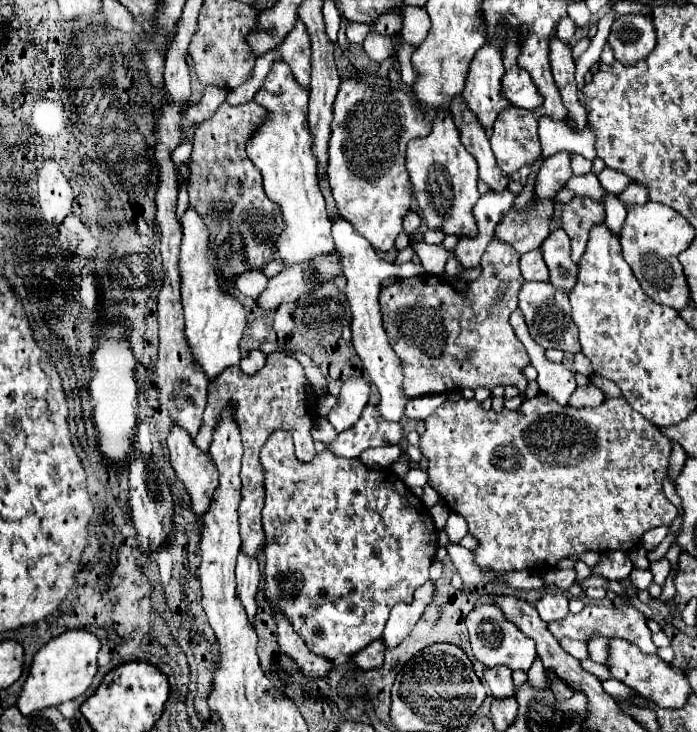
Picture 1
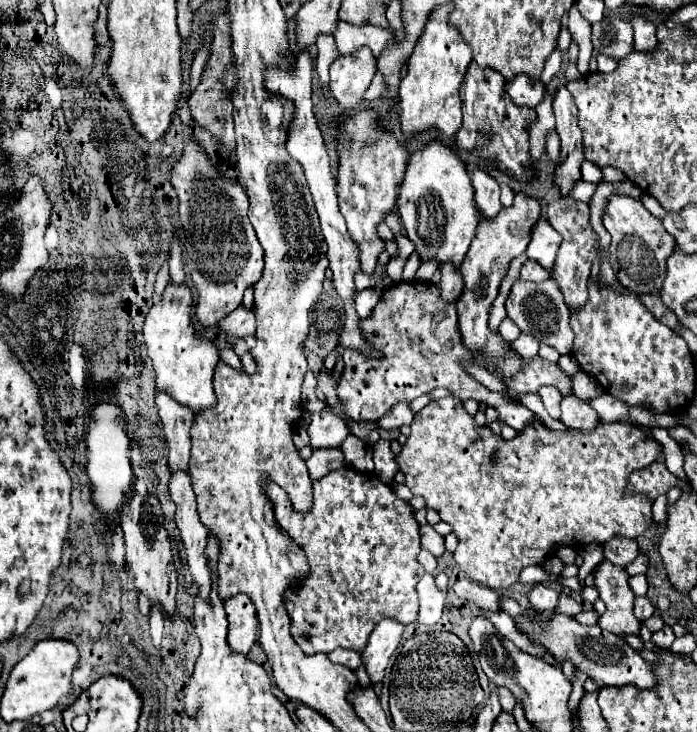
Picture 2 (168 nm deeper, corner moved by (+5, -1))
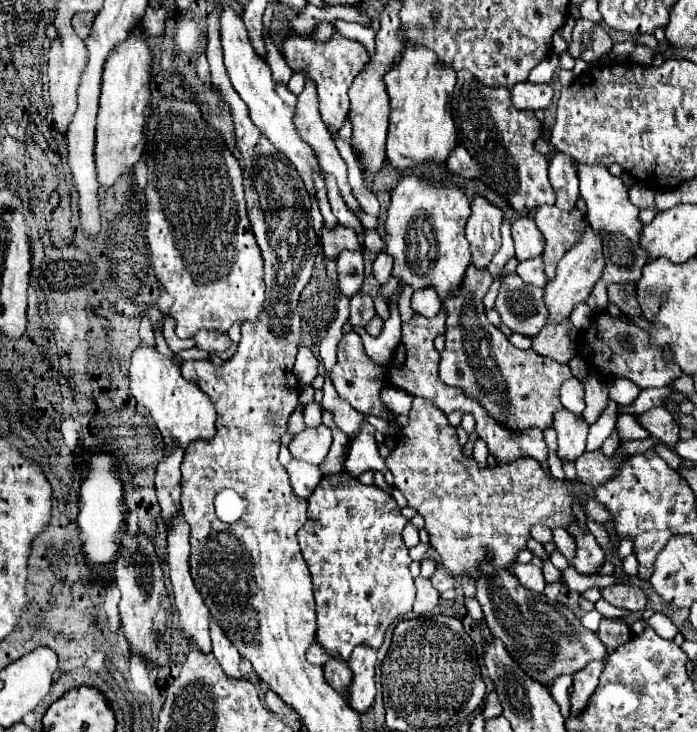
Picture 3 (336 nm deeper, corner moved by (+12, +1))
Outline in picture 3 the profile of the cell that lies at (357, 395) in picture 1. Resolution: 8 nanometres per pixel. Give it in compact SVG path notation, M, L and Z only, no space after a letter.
M320 424L316 428L306 428L300 434L296 434L290 442L290 452L294 458L304 462L316 462L322 464L332 444L332 432L328 426Z

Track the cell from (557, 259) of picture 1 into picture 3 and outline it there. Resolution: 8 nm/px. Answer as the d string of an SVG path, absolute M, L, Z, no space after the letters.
M520 216L516 222L512 222L512 238L516 246L516 258L520 262L540 256L546 246L546 238L534 224L532 216Z

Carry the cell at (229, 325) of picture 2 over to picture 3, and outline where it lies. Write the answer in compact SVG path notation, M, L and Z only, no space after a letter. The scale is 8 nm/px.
M200 330L196 332L194 338L196 338L196 346L206 352L222 352L228 350L232 344L228 332L222 330Z

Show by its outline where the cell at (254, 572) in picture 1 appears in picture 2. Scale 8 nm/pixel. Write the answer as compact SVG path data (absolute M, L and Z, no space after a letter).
M243 594L233 596L225 602L225 612L229 620L227 644L233 652L249 654L251 646L257 642L257 618L251 600Z

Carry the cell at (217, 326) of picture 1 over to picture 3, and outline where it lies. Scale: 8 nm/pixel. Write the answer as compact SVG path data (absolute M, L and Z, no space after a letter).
M144 340L132 354L130 392L138 404L150 410L150 416L154 418L154 424L158 426L166 442L164 454L172 450L172 440L178 440L178 444L186 450L186 446L194 440L212 438L216 410L210 398L198 388L196 382L190 382L182 376L180 364L176 364L168 356L162 356L154 344L146 344Z

